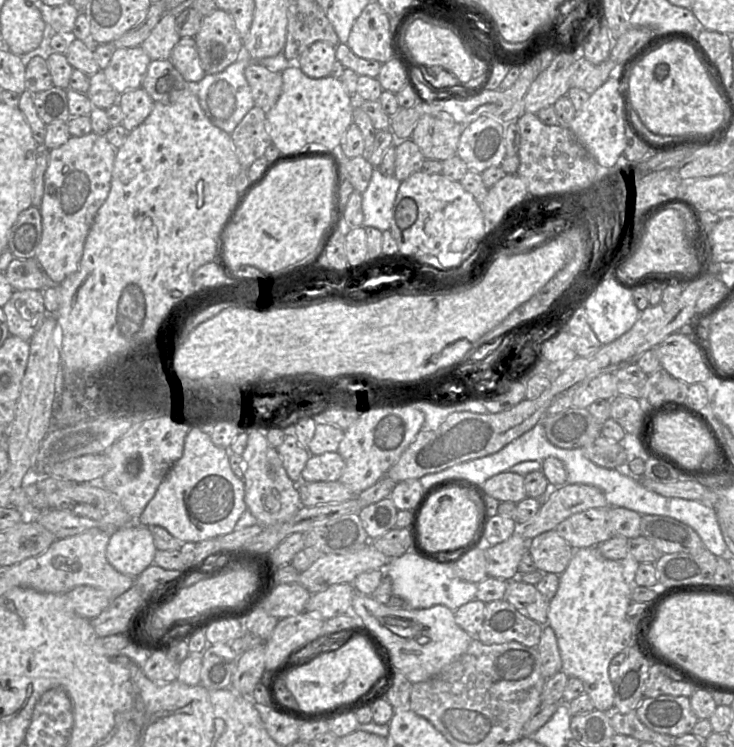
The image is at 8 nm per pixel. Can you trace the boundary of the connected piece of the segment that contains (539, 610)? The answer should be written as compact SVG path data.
M519 579L511 580L507 583L504 599L528 618L542 626L548 625L549 600L535 585L523 583Z

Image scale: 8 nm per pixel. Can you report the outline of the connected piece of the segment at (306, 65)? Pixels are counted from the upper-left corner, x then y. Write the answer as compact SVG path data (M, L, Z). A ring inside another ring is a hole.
M316 41L292 64L296 64L310 78L321 78L330 75L335 60L335 46L325 41Z

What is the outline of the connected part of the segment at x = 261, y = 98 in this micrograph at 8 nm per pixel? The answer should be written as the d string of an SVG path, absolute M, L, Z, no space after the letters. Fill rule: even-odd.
M252 62L245 69L245 77L255 105L264 110L271 108L281 93L281 71L273 71L258 62Z

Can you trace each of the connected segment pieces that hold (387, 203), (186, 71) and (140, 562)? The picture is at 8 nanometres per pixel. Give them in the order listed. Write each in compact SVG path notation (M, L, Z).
M374 168L369 184L361 193L362 227L374 227L382 232L390 230L392 208L401 181L383 175Z
M182 37L170 53L169 60L181 73L189 86L197 84L204 76L194 37Z
M134 520L110 536L106 558L118 572L138 577L153 564L156 551L150 529Z

